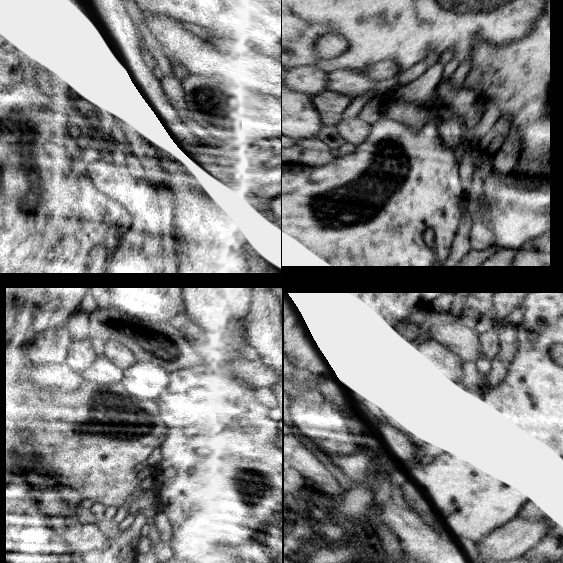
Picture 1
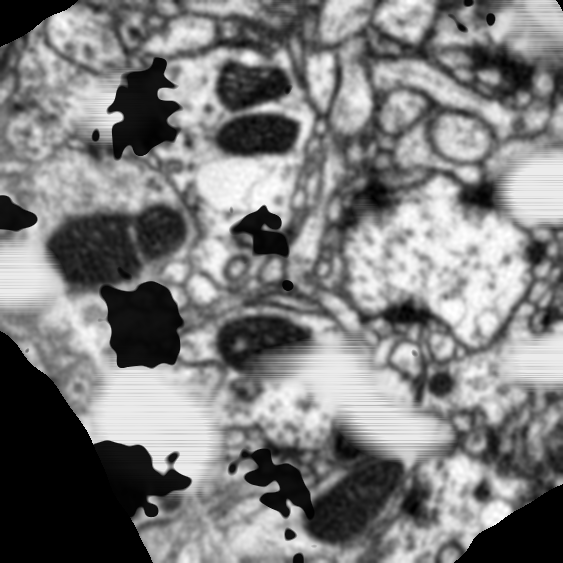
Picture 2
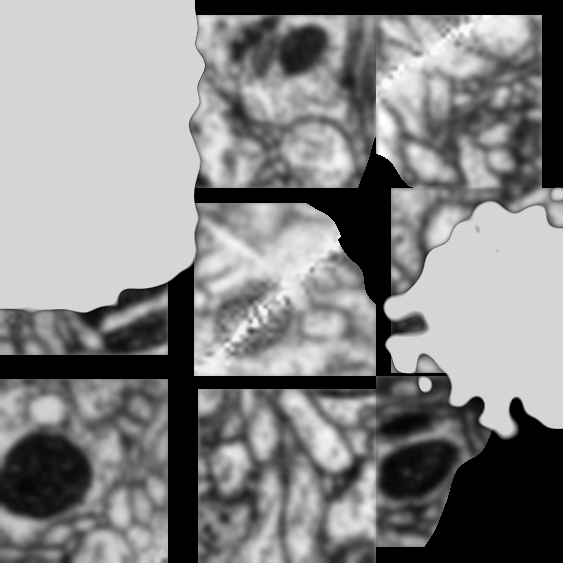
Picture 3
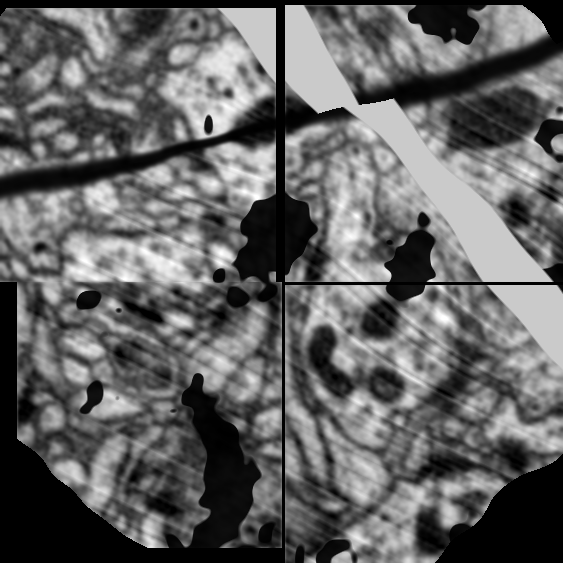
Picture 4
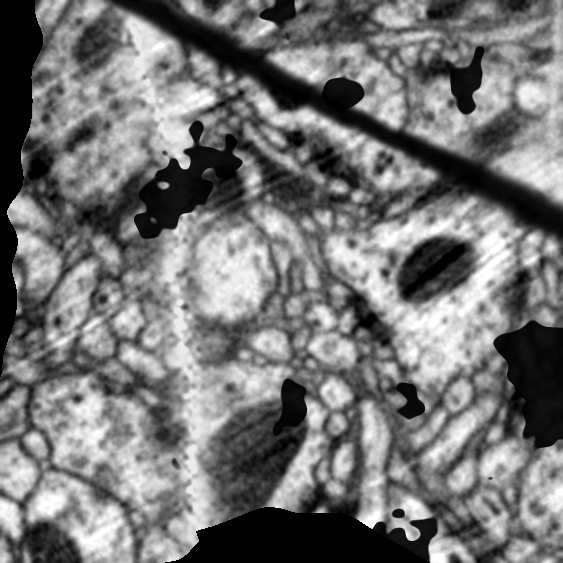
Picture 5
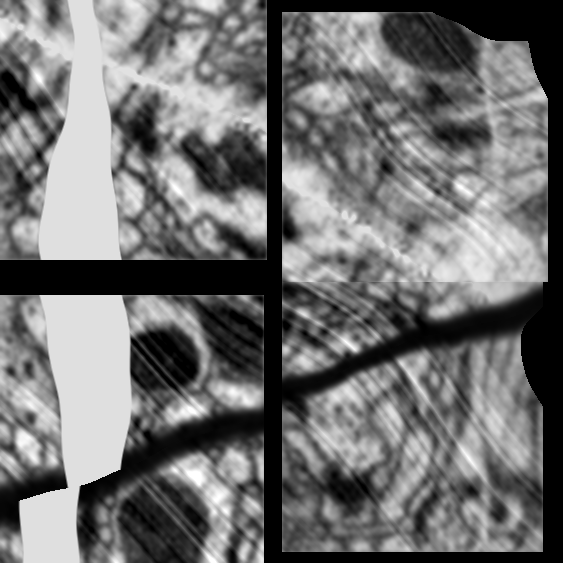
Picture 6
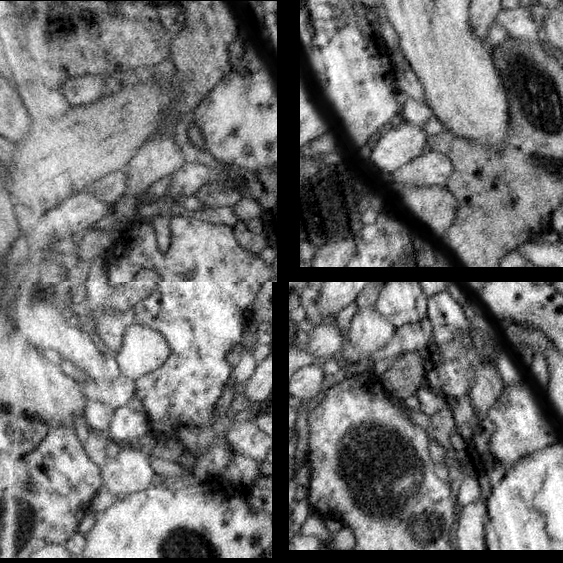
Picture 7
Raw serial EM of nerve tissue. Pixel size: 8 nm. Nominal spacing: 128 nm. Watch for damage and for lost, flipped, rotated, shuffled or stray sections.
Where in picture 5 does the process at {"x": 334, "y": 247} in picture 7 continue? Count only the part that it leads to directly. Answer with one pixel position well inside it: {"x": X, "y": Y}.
{"x": 277, "y": 224}

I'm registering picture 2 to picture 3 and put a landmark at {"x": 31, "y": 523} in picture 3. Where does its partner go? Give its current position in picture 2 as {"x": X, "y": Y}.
{"x": 308, "y": 313}

